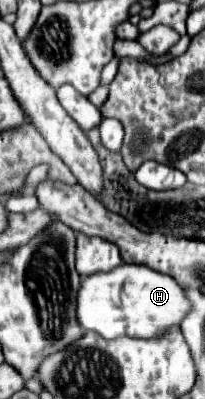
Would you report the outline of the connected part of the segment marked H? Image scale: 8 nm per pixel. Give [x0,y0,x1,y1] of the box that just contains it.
[77,264,189,340]

